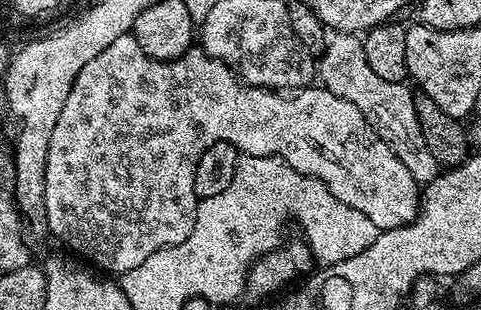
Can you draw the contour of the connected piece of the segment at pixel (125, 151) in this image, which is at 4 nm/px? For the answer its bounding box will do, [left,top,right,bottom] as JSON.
[44,33,421,277]

